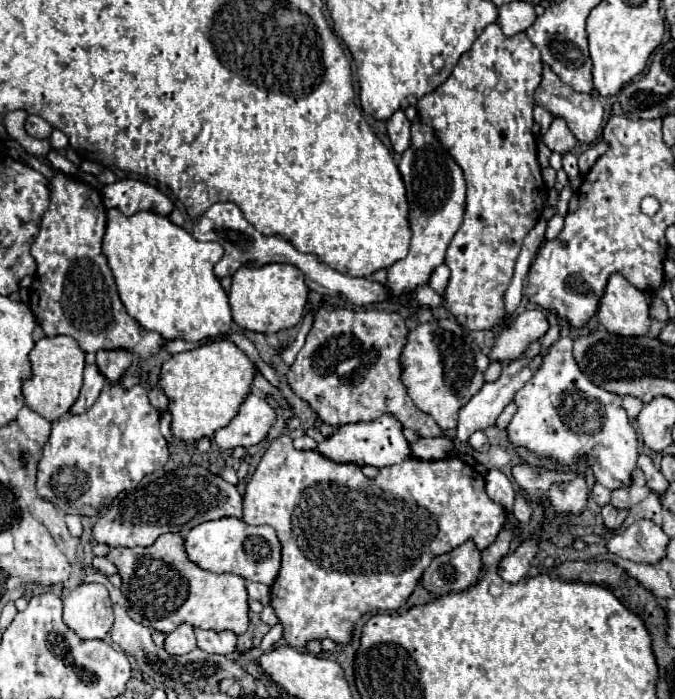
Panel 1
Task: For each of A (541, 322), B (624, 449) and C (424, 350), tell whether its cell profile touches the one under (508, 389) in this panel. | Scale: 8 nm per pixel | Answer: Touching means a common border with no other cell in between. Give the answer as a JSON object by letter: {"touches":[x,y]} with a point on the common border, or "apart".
{"A":{"touches":[514,359]},"B":{"touches":[528,379]},"C":{"touches":[466,404]}}

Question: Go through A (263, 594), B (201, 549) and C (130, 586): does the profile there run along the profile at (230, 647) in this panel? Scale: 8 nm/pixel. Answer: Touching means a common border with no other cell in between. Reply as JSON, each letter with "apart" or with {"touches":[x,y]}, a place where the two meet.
{"A":"apart","B":"apart","C":{"touches":[218,632]}}

